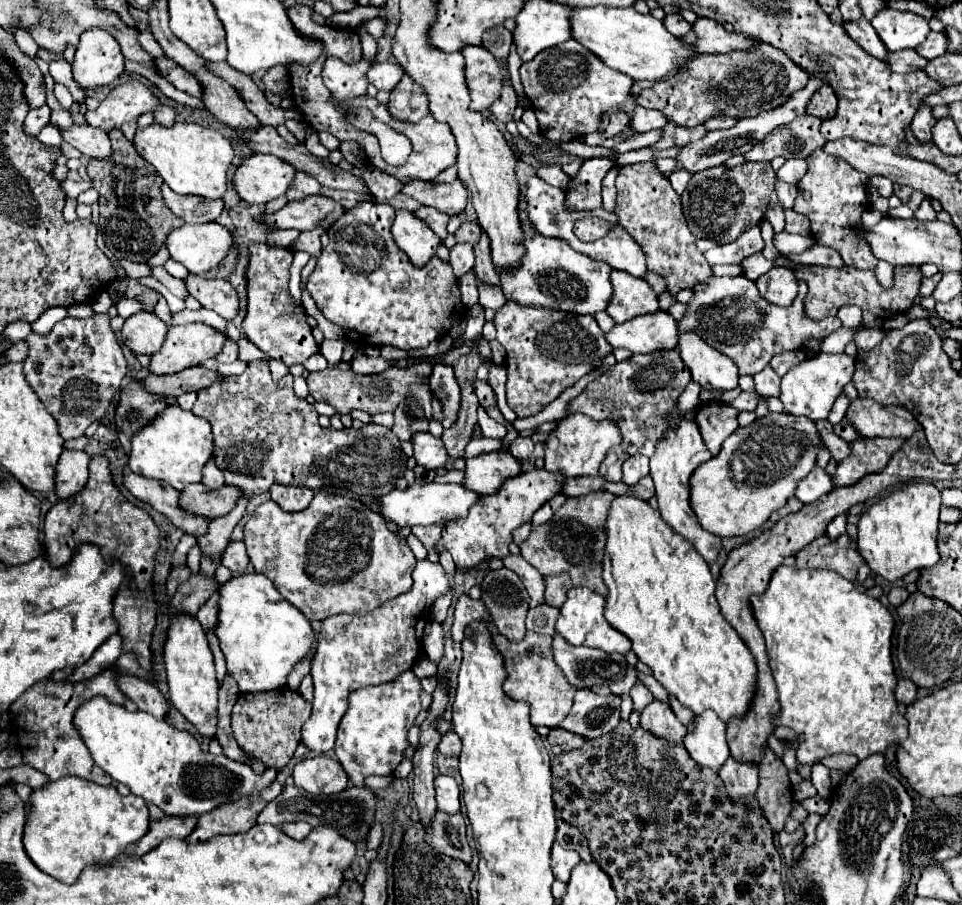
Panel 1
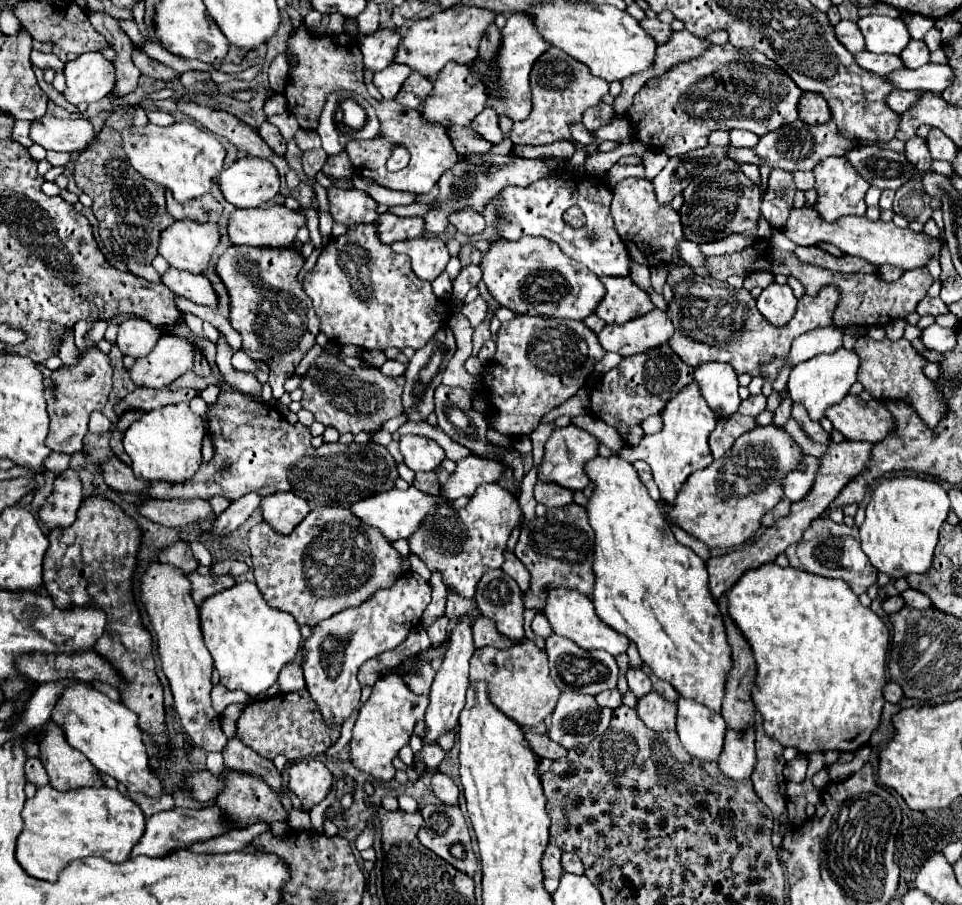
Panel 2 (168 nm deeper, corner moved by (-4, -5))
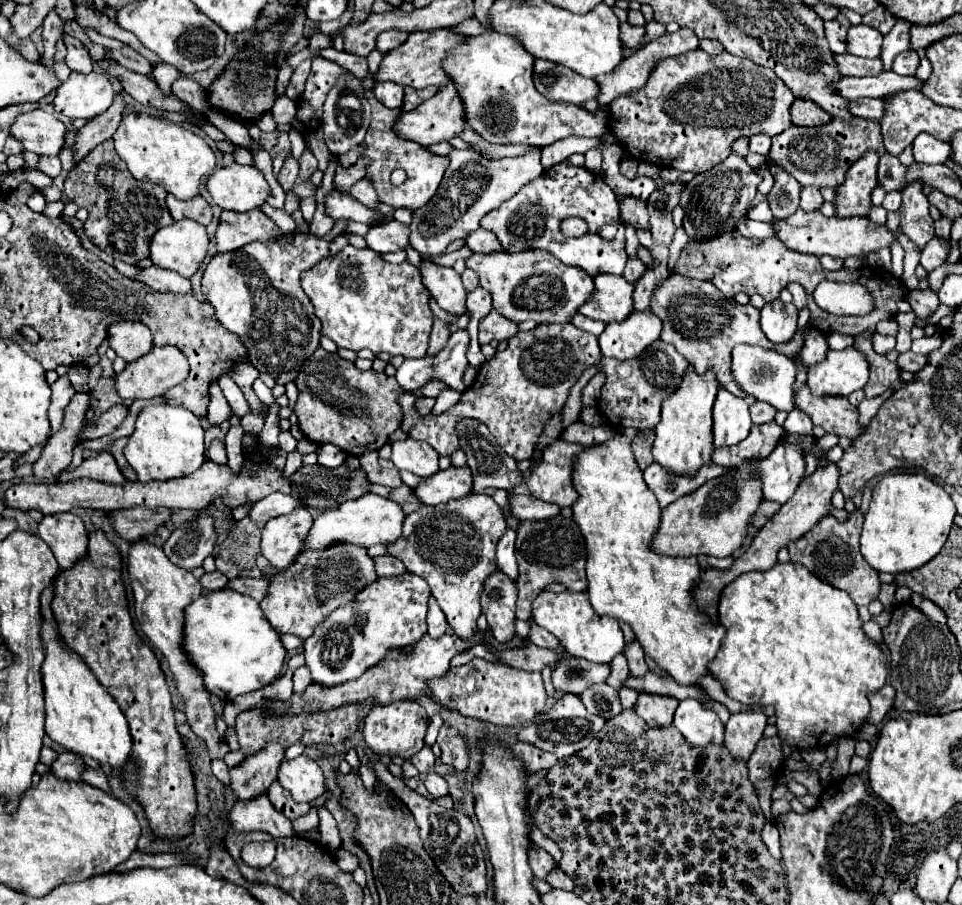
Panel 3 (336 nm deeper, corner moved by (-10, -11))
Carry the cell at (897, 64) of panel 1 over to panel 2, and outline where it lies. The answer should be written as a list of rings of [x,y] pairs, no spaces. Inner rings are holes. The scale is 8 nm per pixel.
[[[864,51],[864,53],[854,53],[854,59],[858,65],[862,65],[862,69],[876,75],[886,75],[898,67],[904,67],[898,55],[876,55],[876,53]]]

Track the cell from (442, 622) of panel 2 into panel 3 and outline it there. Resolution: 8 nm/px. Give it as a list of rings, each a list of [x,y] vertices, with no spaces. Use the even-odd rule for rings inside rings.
[[[430,597],[428,607],[430,607],[430,609],[428,609],[428,635],[438,639],[438,637],[442,637],[442,635],[446,633],[448,623],[446,623],[446,617],[444,617],[440,605],[436,603],[436,599]]]

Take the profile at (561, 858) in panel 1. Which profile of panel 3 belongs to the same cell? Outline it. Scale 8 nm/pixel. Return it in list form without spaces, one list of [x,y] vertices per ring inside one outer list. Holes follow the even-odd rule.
[[[530,847],[528,855],[530,855],[530,867],[532,867],[532,871],[538,879],[546,879],[548,873],[558,867],[554,857],[550,853],[546,853],[544,849],[540,849],[540,847]]]

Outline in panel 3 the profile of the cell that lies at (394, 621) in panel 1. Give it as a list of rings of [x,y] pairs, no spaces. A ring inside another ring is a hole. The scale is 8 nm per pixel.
[[[404,573],[400,577],[380,577],[376,583],[368,585],[364,591],[356,595],[356,601],[350,605],[344,605],[330,613],[322,625],[316,627],[314,635],[304,641],[304,651],[306,651],[306,667],[310,669],[312,681],[320,683],[324,687],[336,687],[340,683],[358,679],[368,667],[374,667],[380,663],[390,649],[406,647],[416,643],[424,633],[426,633],[426,613],[428,613],[428,597],[430,597],[430,587],[428,583],[412,573]]]

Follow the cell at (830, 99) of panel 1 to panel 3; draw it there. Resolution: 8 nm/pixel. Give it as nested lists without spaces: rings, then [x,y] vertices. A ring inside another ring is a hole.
[[[796,99],[792,103],[790,113],[792,113],[792,123],[794,125],[804,125],[804,127],[826,125],[832,119],[822,107],[818,107],[812,101],[806,101],[806,99]]]

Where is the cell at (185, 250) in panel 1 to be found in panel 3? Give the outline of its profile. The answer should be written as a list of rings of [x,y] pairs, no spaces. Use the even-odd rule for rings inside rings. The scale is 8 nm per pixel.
[[[182,219],[156,231],[150,243],[150,259],[162,269],[180,273],[182,277],[192,277],[208,253],[208,233],[206,227]]]

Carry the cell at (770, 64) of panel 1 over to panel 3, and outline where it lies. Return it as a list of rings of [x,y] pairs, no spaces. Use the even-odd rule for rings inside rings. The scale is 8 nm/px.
[[[694,49],[686,55],[662,59],[644,89],[612,101],[608,127],[618,135],[620,145],[638,161],[650,161],[658,167],[674,167],[678,171],[702,173],[724,161],[738,137],[752,137],[758,133],[774,137],[792,127],[790,107],[794,99],[796,97],[788,91],[788,85],[772,69],[734,57],[726,51],[716,57],[708,57],[702,49]]]

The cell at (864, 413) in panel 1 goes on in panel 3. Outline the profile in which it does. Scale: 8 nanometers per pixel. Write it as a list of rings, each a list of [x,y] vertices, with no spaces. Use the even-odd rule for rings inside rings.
[[[802,387],[796,395],[796,407],[806,411],[810,415],[812,423],[820,425],[826,433],[834,433],[838,437],[848,437],[854,441],[860,435],[864,435],[864,431],[866,431],[866,427],[862,427],[858,421],[858,409],[846,397],[814,397],[808,387]]]

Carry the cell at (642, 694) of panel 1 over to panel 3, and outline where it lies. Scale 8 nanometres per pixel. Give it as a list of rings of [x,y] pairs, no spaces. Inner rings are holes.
[[[634,641],[632,645],[626,645],[624,655],[628,659],[628,667],[630,667],[632,677],[640,677],[640,675],[646,675],[648,673],[648,665],[646,665],[646,659],[644,659],[644,651],[642,651],[642,647],[640,647],[638,641]]]

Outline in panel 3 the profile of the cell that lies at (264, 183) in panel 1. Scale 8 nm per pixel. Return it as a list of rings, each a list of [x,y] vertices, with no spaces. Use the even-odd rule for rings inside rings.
[[[230,165],[214,171],[206,181],[214,203],[228,211],[260,209],[270,195],[264,173],[254,165]]]

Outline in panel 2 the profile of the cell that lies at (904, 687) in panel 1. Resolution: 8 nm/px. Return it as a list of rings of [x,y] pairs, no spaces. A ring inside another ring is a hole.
[[[888,681],[886,687],[882,689],[882,693],[884,693],[884,699],[890,701],[890,703],[898,703],[898,701],[902,699],[902,689],[900,689],[900,685],[894,683],[894,681]]]

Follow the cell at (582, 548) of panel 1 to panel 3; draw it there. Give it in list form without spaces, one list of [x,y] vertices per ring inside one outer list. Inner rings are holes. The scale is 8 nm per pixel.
[[[550,517],[544,521],[520,521],[518,539],[516,539],[516,559],[520,577],[518,585],[518,605],[516,617],[530,619],[532,617],[532,601],[540,591],[550,583],[562,583],[568,591],[586,591],[586,551],[584,551],[584,535],[580,535],[580,527],[572,517]]]

